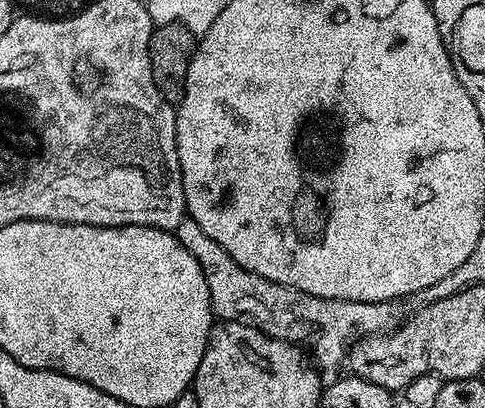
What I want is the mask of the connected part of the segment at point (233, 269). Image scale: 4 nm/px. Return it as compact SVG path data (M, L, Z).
M187 216L182 220L180 226L174 230L177 240L199 263L201 270L204 272L204 280L208 285L208 294L210 300L211 313L221 321L226 322L245 322L247 325L259 329L266 336L270 336L274 339L280 339L284 342L290 342L293 345L299 345L307 348L309 355L314 356L313 363L319 368L324 370L326 368L334 368L341 361L345 361L347 354L349 353L350 345L355 341L362 339L365 336L372 336L385 334L389 331L393 331L398 324L397 307L395 305L391 308L360 308L360 316L356 316L354 312L354 318L352 316L346 316L346 312L342 314L342 308L336 308L332 310L332 316L330 320L310 320L310 298L312 294L307 294L302 290L296 290L295 287L284 286L283 283L272 282L270 279L262 278L258 274L253 274L252 271L248 271L246 268L240 267L239 263L228 255L223 247L218 242L208 237L208 234L204 233L204 230L200 226L196 225L194 219Z

